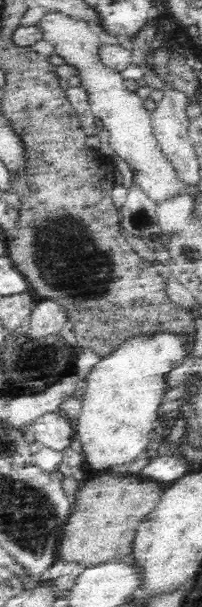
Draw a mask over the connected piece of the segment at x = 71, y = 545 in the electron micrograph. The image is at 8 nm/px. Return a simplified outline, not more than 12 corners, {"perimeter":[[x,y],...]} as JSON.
{"perimeter":[[90,474],[59,557],[129,557],[165,486],[143,474]]}

